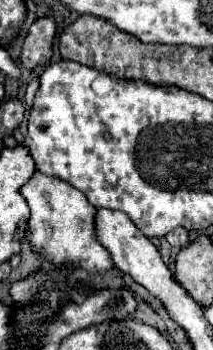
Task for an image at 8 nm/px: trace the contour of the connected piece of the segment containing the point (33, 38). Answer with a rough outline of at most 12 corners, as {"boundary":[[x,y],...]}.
{"boundary":[[36,19],[24,39],[22,65],[46,67],[56,21]]}

